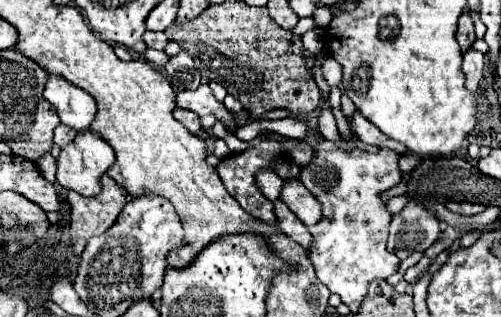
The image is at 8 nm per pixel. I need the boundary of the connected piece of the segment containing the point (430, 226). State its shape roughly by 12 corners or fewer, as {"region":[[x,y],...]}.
{"region":[[410,202],[392,216],[388,250],[404,260],[436,242],[438,220]]}

